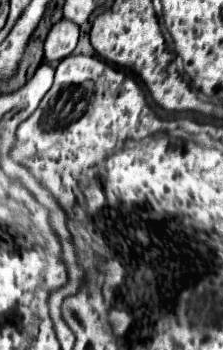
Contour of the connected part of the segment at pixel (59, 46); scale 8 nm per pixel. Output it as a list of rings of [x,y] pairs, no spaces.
[[[60,19],[52,25],[46,43],[44,43],[44,57],[46,61],[60,61],[68,57],[80,37],[80,27],[68,19]]]

